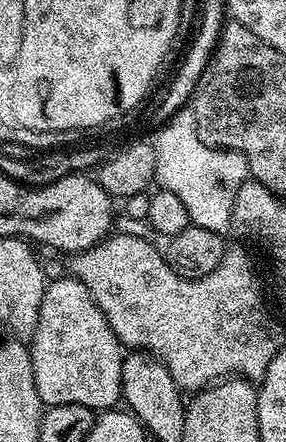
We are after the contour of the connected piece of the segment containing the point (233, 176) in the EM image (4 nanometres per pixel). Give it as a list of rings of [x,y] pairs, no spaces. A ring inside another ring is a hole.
[[[190,108],[178,110],[168,122],[158,127],[159,135],[153,138],[155,147],[155,182],[158,189],[168,190],[185,204],[185,212],[189,212],[191,225],[209,228],[209,232],[226,235],[227,229],[233,226],[233,200],[243,182],[248,181],[249,171],[243,154],[236,150],[221,150],[205,144],[197,132],[195,117]]]

